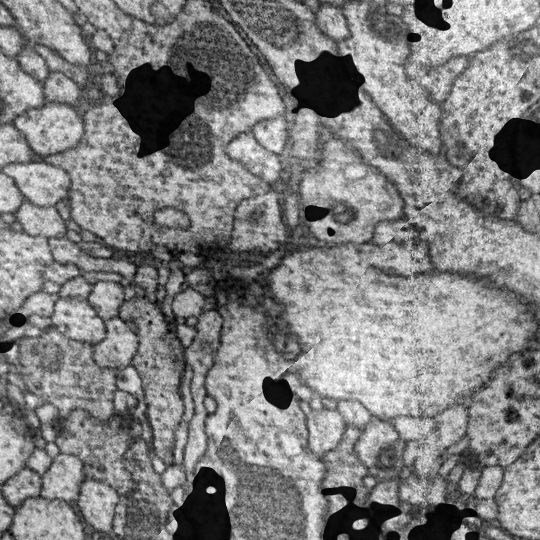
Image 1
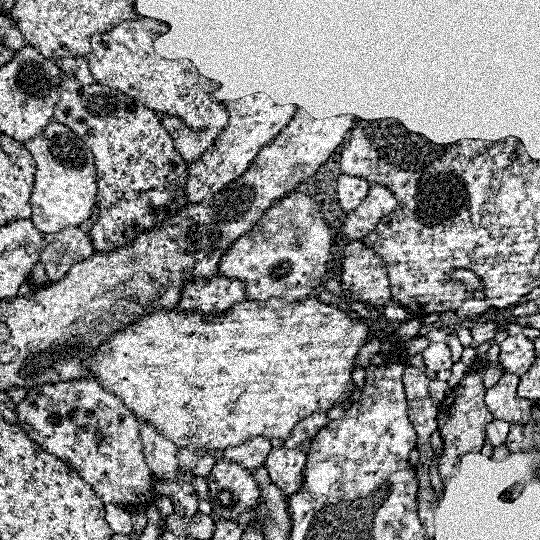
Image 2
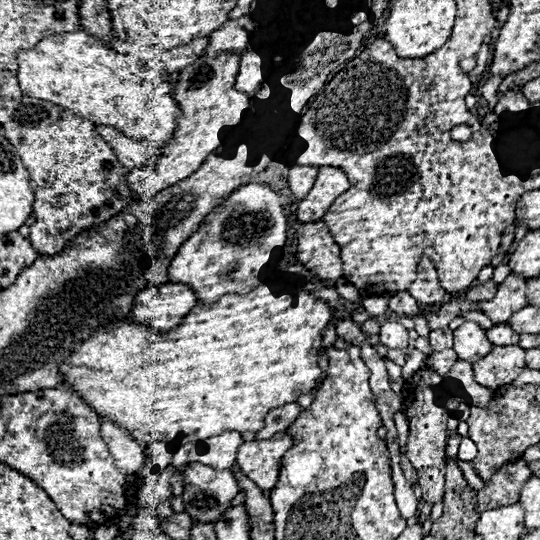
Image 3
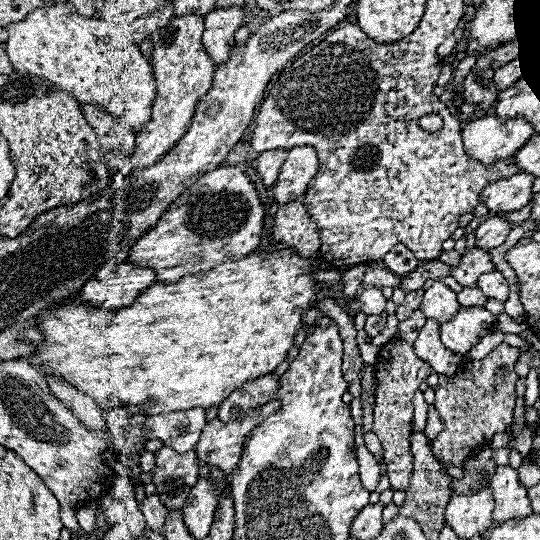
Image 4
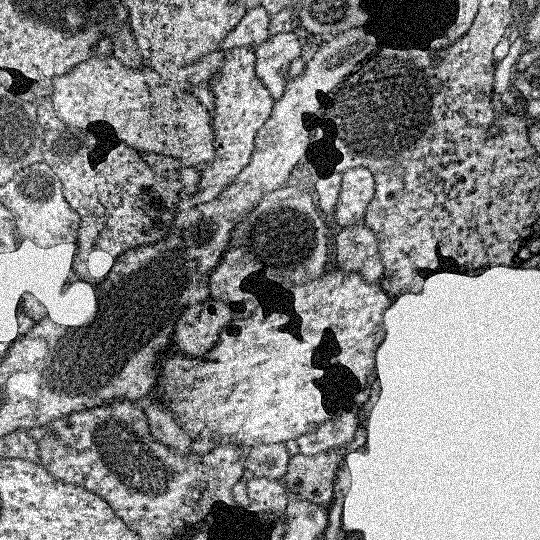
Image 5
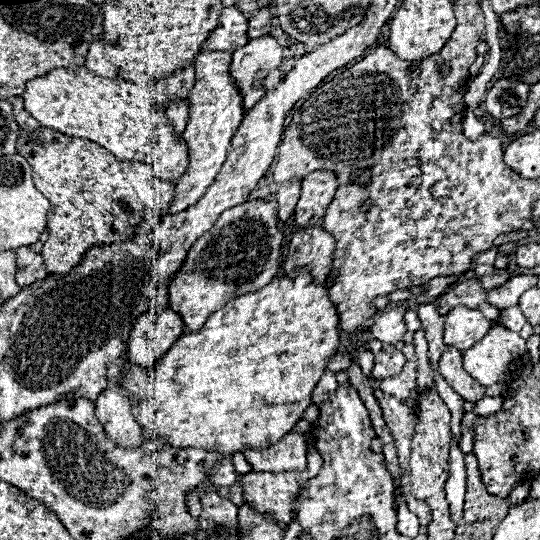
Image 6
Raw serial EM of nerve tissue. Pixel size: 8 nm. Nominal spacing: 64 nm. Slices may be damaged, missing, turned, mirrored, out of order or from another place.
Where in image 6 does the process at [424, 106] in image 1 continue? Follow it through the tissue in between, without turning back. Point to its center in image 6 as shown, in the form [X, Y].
[217, 109]

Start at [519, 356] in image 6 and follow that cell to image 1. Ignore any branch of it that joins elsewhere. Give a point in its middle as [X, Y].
[74, 317]

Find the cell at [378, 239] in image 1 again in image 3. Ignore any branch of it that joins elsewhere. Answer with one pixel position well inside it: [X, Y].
[162, 308]

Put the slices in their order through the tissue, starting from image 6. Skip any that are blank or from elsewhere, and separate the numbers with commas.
6, 5, 4, 3, 2, 1

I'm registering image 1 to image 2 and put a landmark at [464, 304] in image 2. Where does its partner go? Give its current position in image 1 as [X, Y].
[160, 246]

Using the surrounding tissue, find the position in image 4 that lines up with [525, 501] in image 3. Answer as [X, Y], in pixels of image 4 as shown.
[492, 492]

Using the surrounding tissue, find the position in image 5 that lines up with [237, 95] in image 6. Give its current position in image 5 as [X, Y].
[265, 85]

